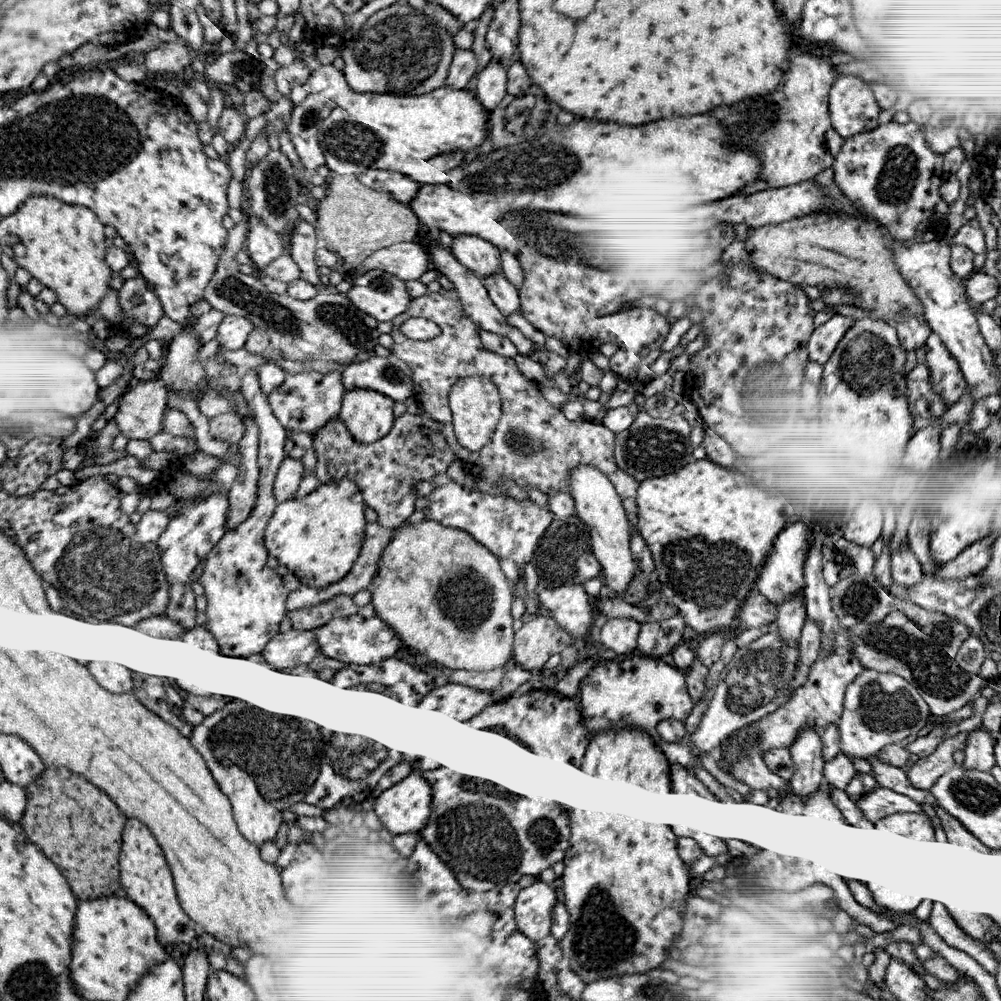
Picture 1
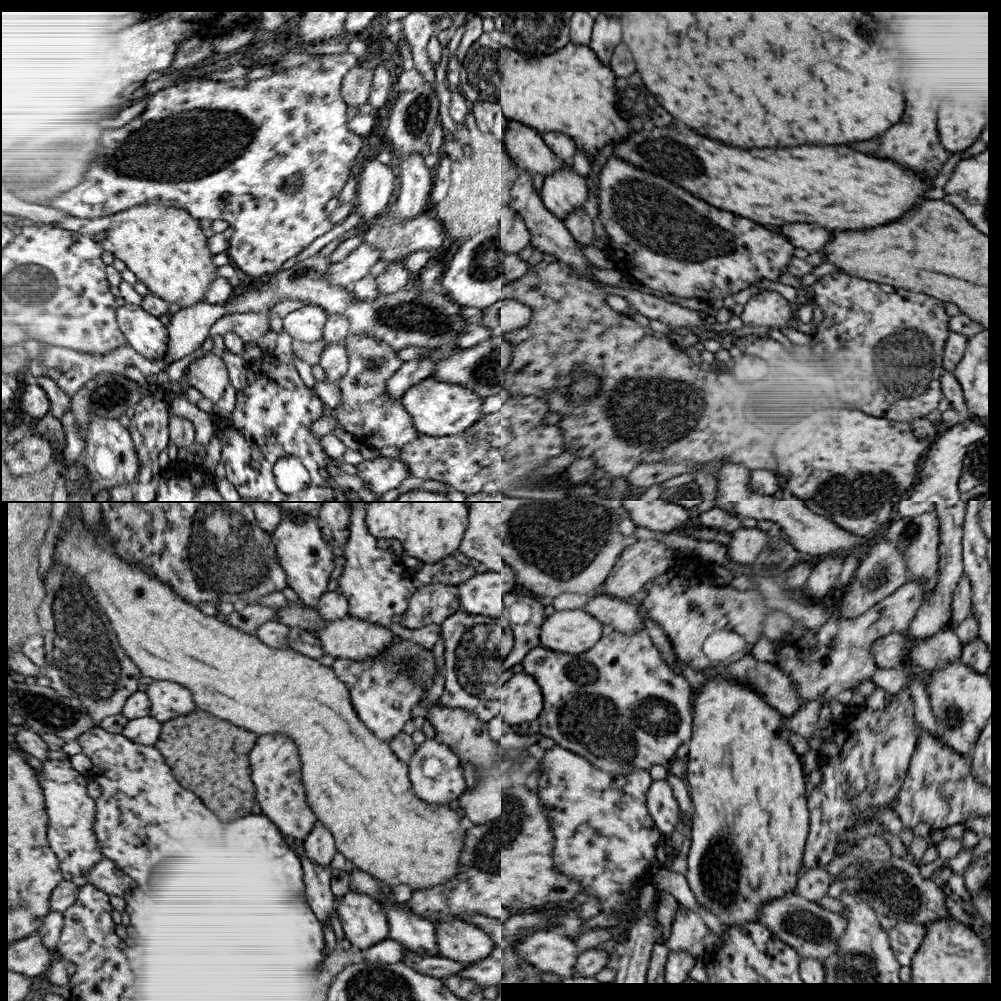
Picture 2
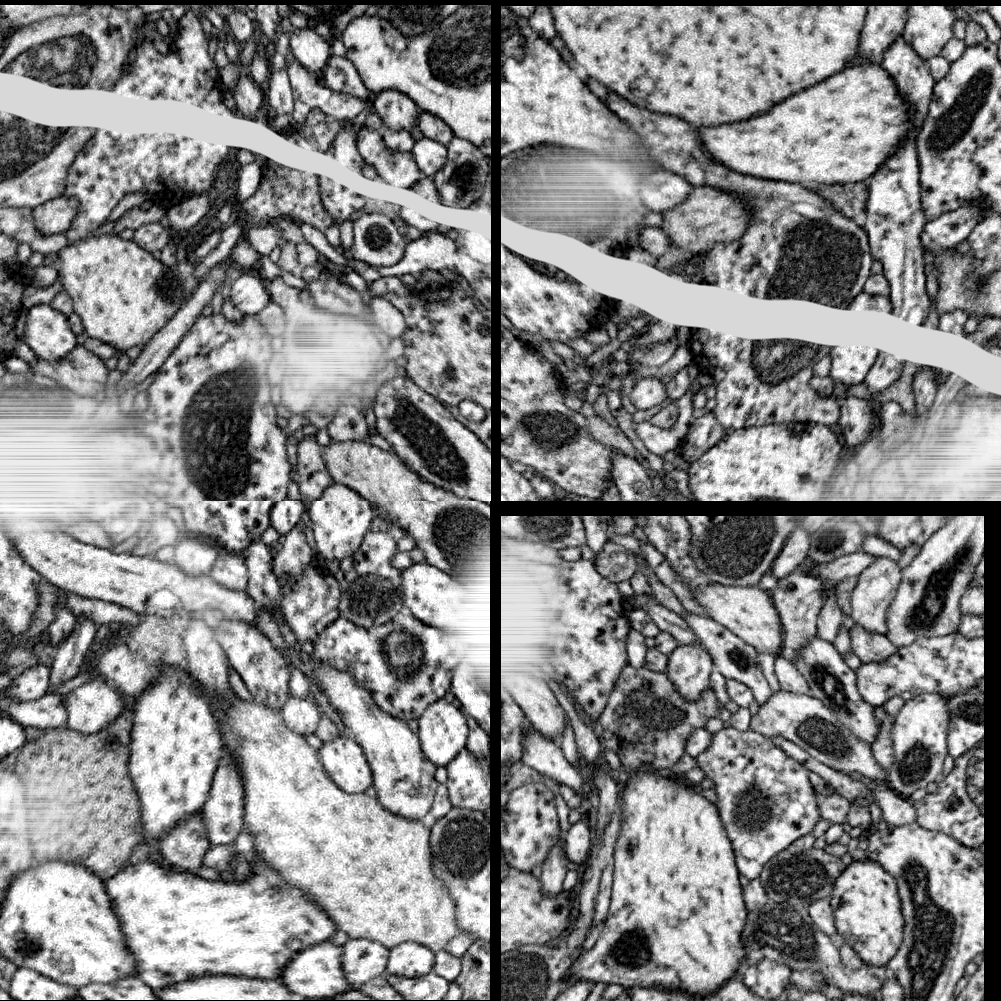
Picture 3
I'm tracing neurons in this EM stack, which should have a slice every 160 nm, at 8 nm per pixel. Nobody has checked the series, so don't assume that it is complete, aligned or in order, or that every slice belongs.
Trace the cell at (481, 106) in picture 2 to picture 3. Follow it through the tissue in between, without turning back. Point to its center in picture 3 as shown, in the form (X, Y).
(342, 76)

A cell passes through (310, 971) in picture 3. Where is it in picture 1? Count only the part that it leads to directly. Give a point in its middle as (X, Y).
(231, 997)

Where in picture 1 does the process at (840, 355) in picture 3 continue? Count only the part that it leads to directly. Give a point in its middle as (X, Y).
(861, 409)

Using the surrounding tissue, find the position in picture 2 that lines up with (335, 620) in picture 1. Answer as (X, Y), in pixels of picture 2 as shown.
(453, 580)

